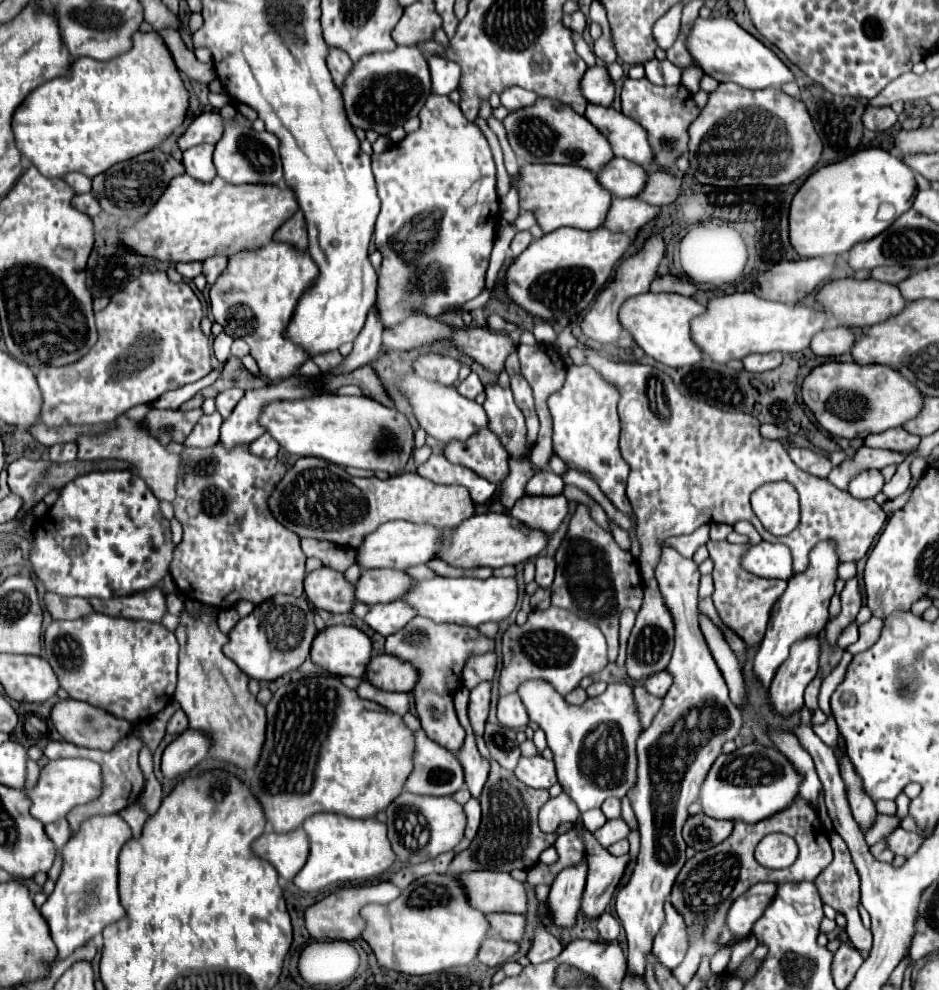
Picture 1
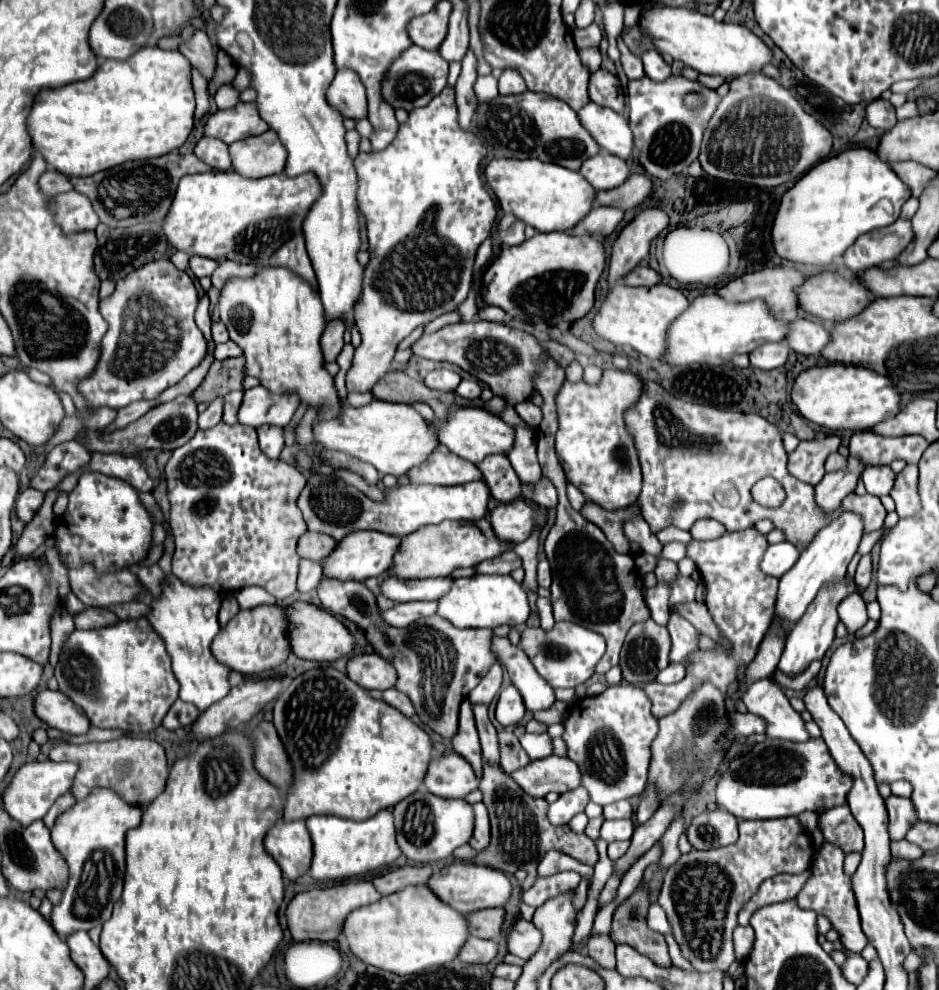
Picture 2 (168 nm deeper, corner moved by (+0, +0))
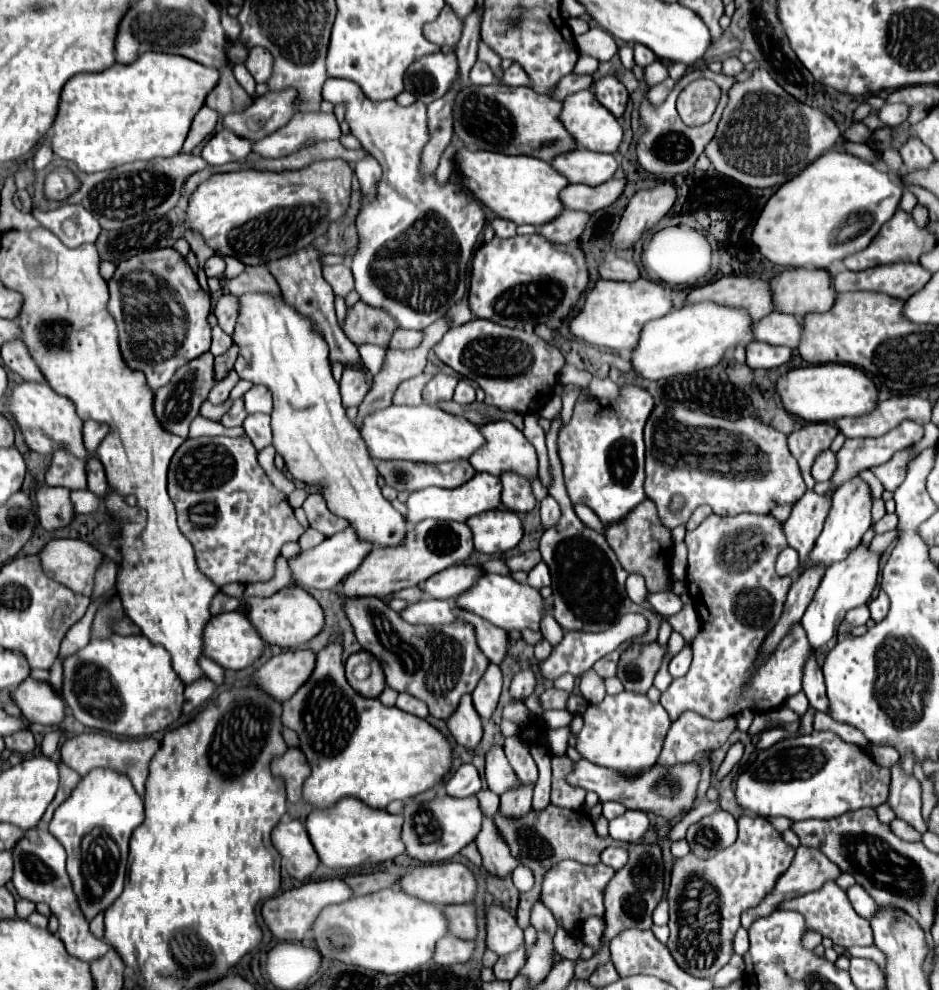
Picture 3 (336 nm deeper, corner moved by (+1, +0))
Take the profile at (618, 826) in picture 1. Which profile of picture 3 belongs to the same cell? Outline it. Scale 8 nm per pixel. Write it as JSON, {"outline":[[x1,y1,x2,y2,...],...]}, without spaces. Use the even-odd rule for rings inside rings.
{"outline":[[627,810,609,822,609,836,625,842,639,842,649,830,649,816,641,810]]}

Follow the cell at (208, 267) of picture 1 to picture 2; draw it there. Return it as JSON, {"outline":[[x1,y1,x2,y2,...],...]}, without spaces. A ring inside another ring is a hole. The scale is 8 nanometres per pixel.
{"outline":[[220,260,218,268,212,274,212,286,220,290,228,276,248,276,248,274,254,274,254,272,256,272,254,264,240,264,240,262,232,262,232,260]]}

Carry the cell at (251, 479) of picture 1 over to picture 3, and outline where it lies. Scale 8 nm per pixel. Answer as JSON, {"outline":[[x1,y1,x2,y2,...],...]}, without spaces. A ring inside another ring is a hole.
{"outline":[[201,436,185,440,171,458,167,488,171,500,175,500,179,530,195,548,197,566,217,588,229,582,267,582,275,572,275,558,279,556,281,546,291,540,299,540,305,532,297,522,285,494,271,484,265,470,259,466,257,450,251,446,247,436]]}

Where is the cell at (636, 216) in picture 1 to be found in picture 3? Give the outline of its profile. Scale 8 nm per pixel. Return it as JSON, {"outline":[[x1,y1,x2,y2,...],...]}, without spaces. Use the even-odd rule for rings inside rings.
{"outline":[[563,210,555,220,547,222,545,226,539,226,539,234,553,244,575,242,575,240,579,240,587,218,589,218,587,212]]}

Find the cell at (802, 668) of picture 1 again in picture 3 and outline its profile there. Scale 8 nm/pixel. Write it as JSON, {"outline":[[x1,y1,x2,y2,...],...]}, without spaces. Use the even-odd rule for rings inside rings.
{"outline":[[863,542,853,548,845,560,841,562,835,562,829,566,829,570,825,572,809,608,805,610,803,614,803,628,807,632,807,638,809,638,809,644,813,648,819,648,823,646,825,642,829,642,835,632,837,632,837,626,841,624,841,620,845,618,847,610,851,608,857,608,857,606,863,606,869,602,871,598,871,592,877,584,877,572,879,572,879,560,881,560,881,554,875,554,873,550,869,550,869,546,865,546]]}

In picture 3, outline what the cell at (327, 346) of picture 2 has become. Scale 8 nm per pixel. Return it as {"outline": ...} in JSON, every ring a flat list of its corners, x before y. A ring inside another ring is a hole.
{"outline":[[337,264,337,266,325,266,323,278,333,288,337,296,347,296,353,290,353,274,349,264]]}

